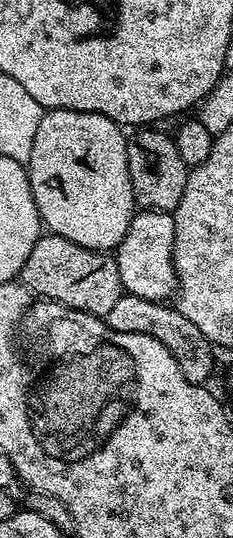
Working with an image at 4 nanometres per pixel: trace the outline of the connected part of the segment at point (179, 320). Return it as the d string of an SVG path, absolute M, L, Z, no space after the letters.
M125 293L115 302L115 307L111 307L111 311L105 314L103 320L115 331L146 333L159 339L159 343L171 351L175 363L179 363L179 371L183 371L191 383L205 385L213 373L215 346L205 338L203 331L199 331L199 327L195 327L195 323L191 323L191 319L187 319L187 315L183 315L172 304L139 299L139 295Z

